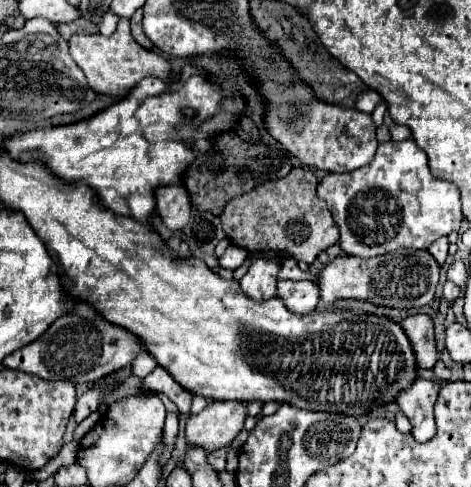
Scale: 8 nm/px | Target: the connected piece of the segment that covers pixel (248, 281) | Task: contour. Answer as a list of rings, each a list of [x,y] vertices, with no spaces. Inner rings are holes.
[[[255,260],[247,274],[241,278],[243,292],[253,300],[269,300],[275,296],[275,284],[277,284],[277,272],[279,272],[279,260]]]

